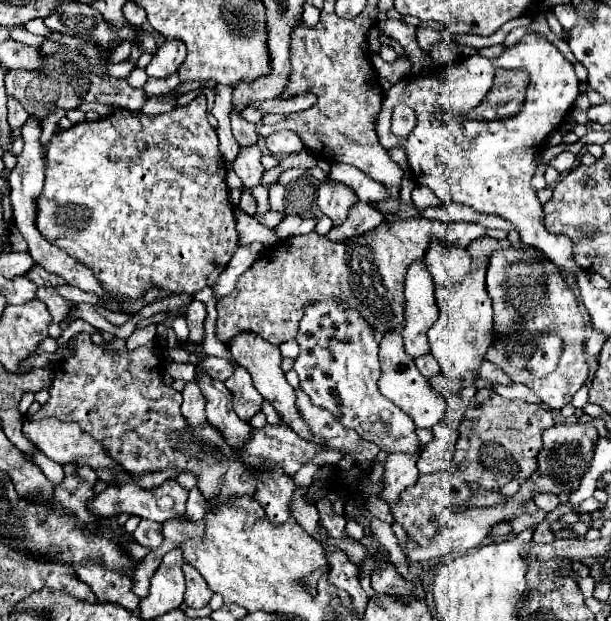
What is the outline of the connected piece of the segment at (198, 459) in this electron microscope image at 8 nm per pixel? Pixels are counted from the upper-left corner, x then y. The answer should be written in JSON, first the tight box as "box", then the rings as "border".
{"box":[27,334,325,504],"border":[[[77,334],[73,344],[73,354],[59,362],[59,370],[55,370],[53,384],[49,388],[49,402],[39,408],[33,416],[27,416],[27,420],[43,420],[43,418],[59,418],[59,420],[71,420],[77,422],[83,432],[95,436],[123,464],[127,472],[141,474],[141,472],[157,472],[165,468],[179,468],[183,472],[191,472],[197,476],[197,488],[203,492],[203,496],[211,504],[227,502],[231,496],[253,496],[255,494],[255,476],[251,476],[251,468],[259,466],[263,462],[275,462],[279,464],[287,476],[293,476],[305,462],[309,462],[317,452],[325,450],[315,444],[307,444],[307,440],[299,438],[287,424],[281,422],[281,426],[267,424],[261,430],[253,430],[253,438],[247,442],[243,454],[237,454],[231,446],[225,444],[219,430],[215,430],[209,424],[203,424],[197,430],[189,430],[189,424],[183,420],[179,408],[181,408],[181,392],[167,388],[161,382],[161,358],[153,354],[155,342],[151,340],[147,346],[141,346],[133,352],[125,348],[125,340],[117,338],[109,344],[109,352],[95,346],[89,334]]]}

